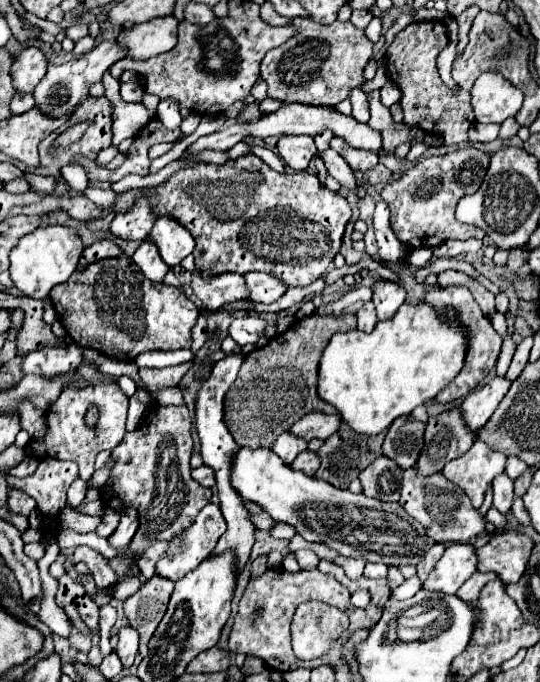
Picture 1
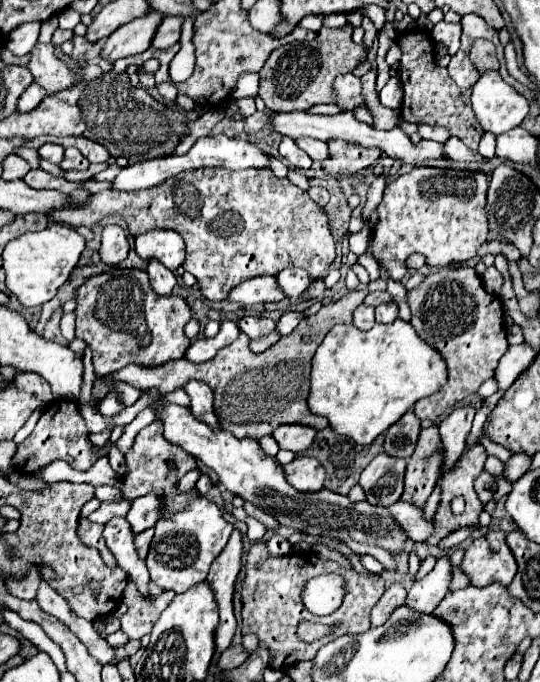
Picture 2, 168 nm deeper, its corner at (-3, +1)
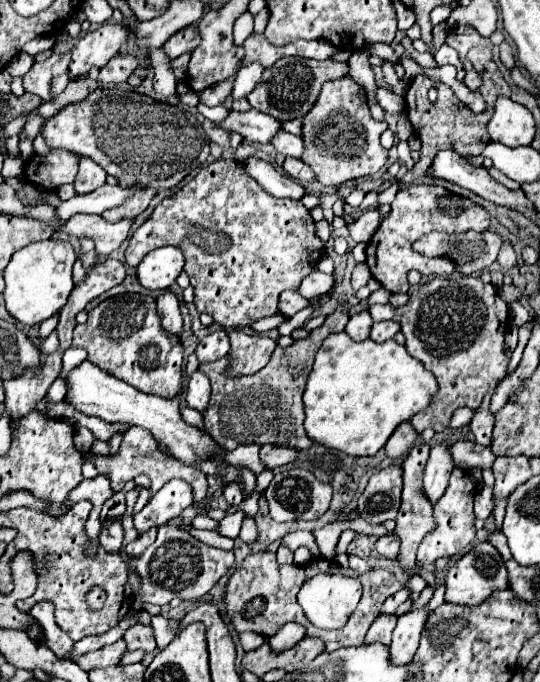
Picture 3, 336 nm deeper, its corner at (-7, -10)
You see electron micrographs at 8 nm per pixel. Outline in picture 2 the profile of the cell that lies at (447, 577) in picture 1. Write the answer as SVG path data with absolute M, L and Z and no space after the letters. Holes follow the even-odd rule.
M440 557L436 567L420 581L412 585L404 605L416 613L432 613L432 609L444 599L450 585L450 561L448 557Z

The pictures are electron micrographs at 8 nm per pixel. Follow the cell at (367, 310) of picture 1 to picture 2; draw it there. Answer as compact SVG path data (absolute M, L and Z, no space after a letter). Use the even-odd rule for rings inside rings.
M360 305L356 311L354 311L354 327L362 329L362 331L368 331L372 329L374 325L374 307L368 307L368 305Z

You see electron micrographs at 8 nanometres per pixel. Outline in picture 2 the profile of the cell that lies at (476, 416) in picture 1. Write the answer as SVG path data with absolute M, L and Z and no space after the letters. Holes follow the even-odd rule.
M460 407L454 409L440 425L440 439L442 439L442 449L444 449L444 461L442 461L442 471L448 471L454 467L454 463L458 461L460 453L466 447L466 437L470 433L472 427L472 419L474 419L474 407Z

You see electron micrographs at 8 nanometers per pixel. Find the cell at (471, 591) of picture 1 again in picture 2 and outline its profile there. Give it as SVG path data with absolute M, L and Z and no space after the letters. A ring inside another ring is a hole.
M454 565L452 567L452 583L450 583L450 591L458 591L468 587L468 577L464 577L464 573L460 573L460 567Z

